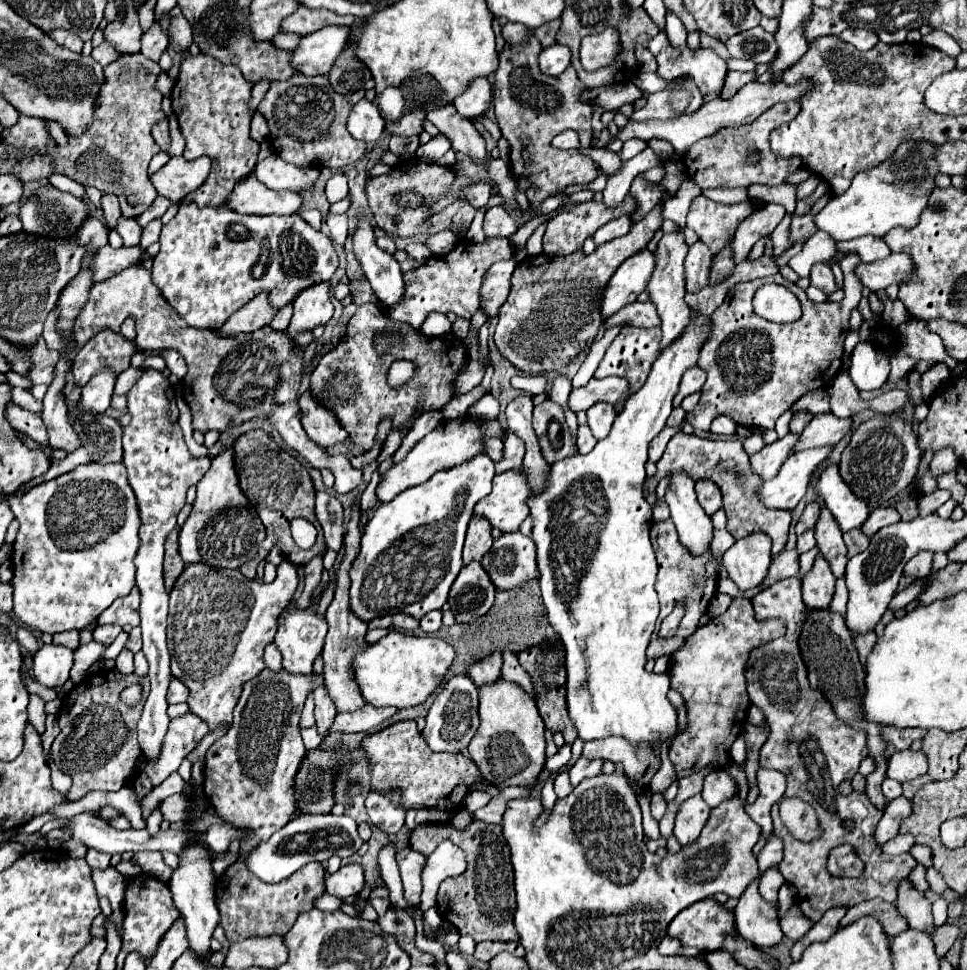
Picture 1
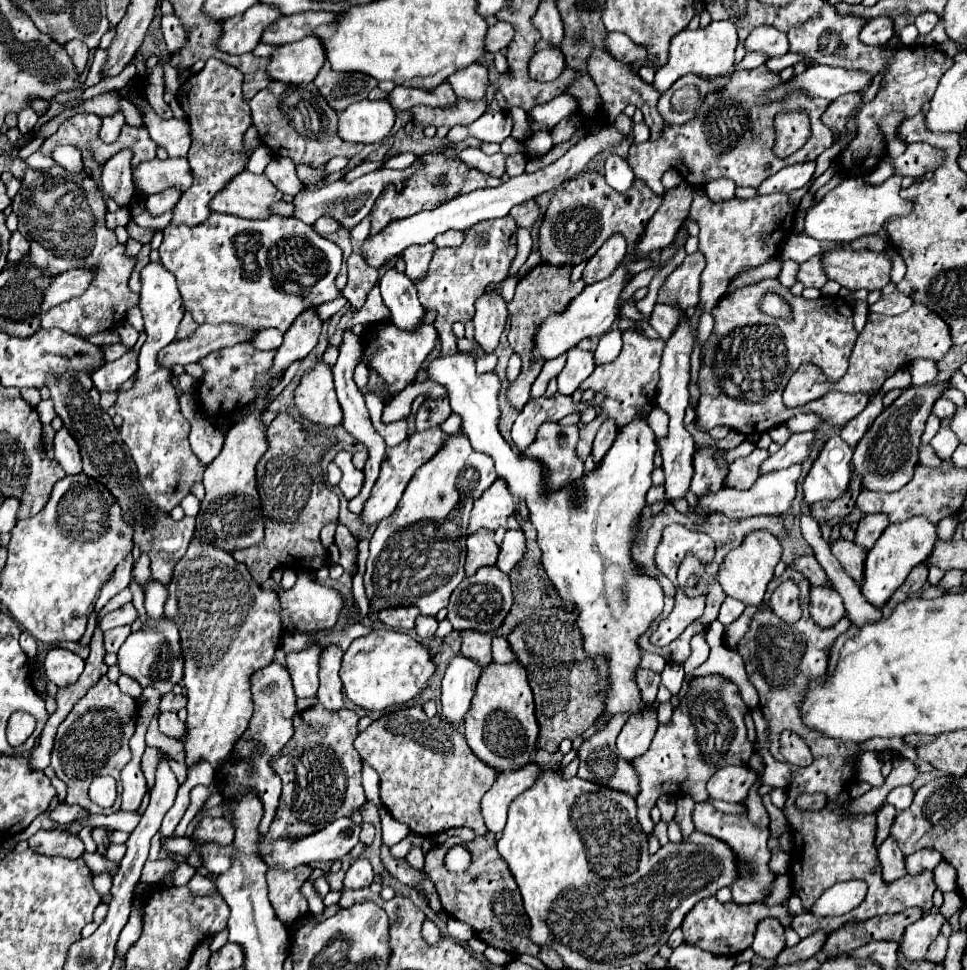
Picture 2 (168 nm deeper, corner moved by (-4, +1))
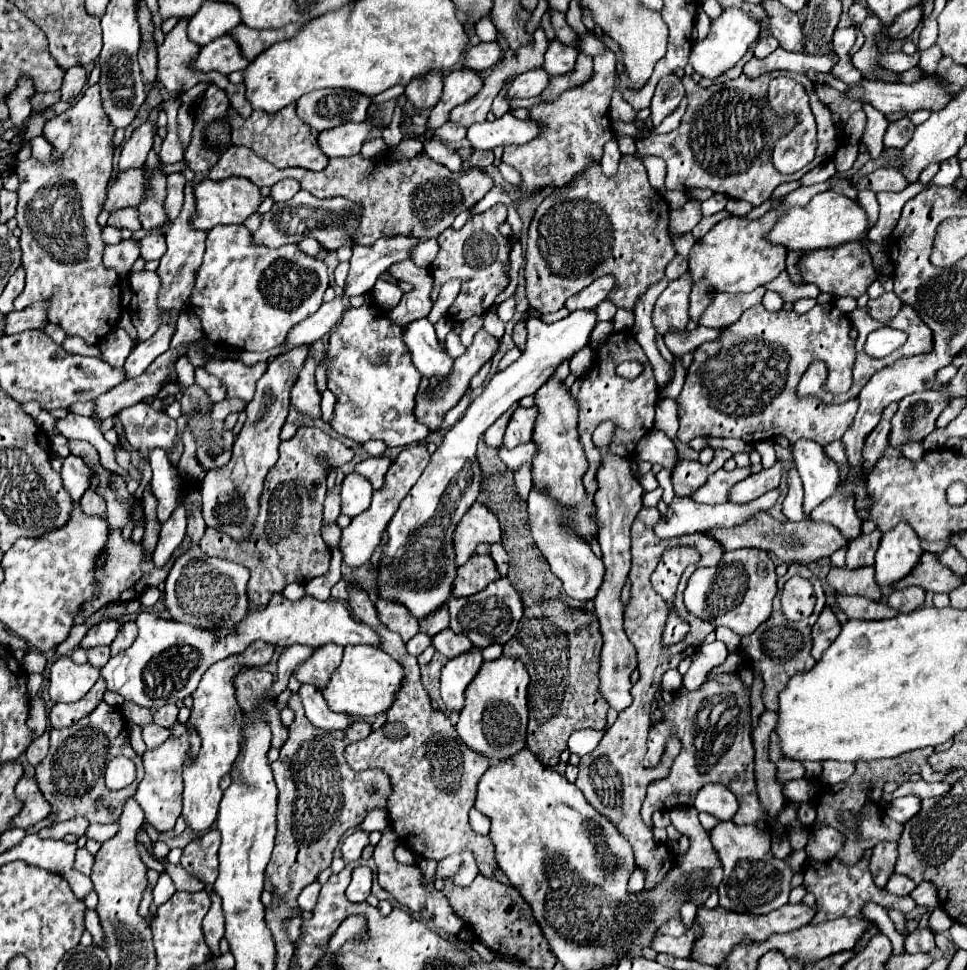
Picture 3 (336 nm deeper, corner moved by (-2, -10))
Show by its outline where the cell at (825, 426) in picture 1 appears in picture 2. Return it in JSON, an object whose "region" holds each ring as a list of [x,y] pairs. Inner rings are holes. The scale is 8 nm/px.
{"region":[[[813,430],[793,434],[793,436],[781,446],[779,452],[771,454],[771,456],[761,464],[761,474],[767,474],[767,472],[773,472],[773,470],[781,470],[781,468],[787,468],[787,466],[791,466],[791,464],[803,462],[803,460],[809,458],[809,454],[811,454],[813,440],[815,440],[815,432],[813,432]]]}

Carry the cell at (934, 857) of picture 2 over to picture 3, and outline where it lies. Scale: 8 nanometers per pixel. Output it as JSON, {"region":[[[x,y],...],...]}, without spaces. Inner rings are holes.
{"region":[[[921,883],[921,885],[917,885],[917,887],[911,891],[911,897],[913,897],[913,901],[915,901],[917,905],[927,907],[929,911],[933,911],[933,909],[939,907],[939,897],[937,897],[935,887],[933,887],[931,883]]]}

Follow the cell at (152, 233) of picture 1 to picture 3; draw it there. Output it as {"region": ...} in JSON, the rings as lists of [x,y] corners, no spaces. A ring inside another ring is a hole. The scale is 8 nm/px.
{"region":[[[133,239],[117,245],[107,245],[103,253],[103,263],[115,269],[119,277],[125,277],[137,259],[139,259],[139,243]]]}

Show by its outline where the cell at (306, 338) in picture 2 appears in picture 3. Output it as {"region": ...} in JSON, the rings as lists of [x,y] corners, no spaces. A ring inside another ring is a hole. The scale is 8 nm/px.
{"region":[[[309,347],[293,349],[285,355],[275,357],[267,365],[265,375],[257,381],[255,397],[245,409],[247,419],[245,419],[241,433],[235,439],[231,461],[221,469],[211,469],[203,479],[203,487],[201,487],[203,517],[205,517],[207,527],[219,529],[231,535],[235,541],[243,541],[249,537],[253,521],[259,513],[259,495],[263,491],[263,479],[277,461],[277,449],[281,443],[279,433],[289,413],[289,391],[299,371],[303,369],[307,351]]]}

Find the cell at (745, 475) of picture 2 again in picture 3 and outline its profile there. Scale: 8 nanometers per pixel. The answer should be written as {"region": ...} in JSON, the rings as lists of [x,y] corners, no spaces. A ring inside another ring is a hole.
{"region":[[[737,467],[733,471],[719,469],[707,479],[707,483],[703,483],[695,493],[691,493],[691,499],[697,503],[707,503],[707,505],[725,503],[729,489],[745,477],[749,477],[749,467],[745,467],[745,469]]]}

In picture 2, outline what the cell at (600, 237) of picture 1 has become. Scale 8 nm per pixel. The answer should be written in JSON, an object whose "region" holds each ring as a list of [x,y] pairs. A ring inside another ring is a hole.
{"region":[[[613,234],[613,238],[607,238],[601,250],[597,250],[597,254],[593,254],[593,258],[589,258],[587,262],[583,272],[585,282],[593,284],[607,278],[625,258],[625,250],[627,250],[627,242],[625,238],[621,238],[621,234]]]}

